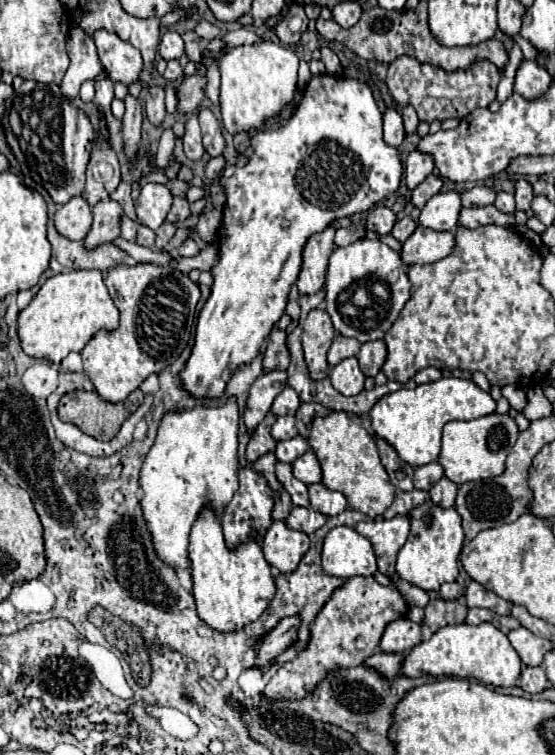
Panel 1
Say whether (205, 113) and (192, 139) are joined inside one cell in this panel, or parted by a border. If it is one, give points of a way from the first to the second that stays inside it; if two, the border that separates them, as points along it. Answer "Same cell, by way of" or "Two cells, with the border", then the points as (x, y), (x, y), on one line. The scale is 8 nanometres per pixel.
Two cells, with the border (196, 113), (201, 127), (202, 143), (205, 147), (207, 156)

